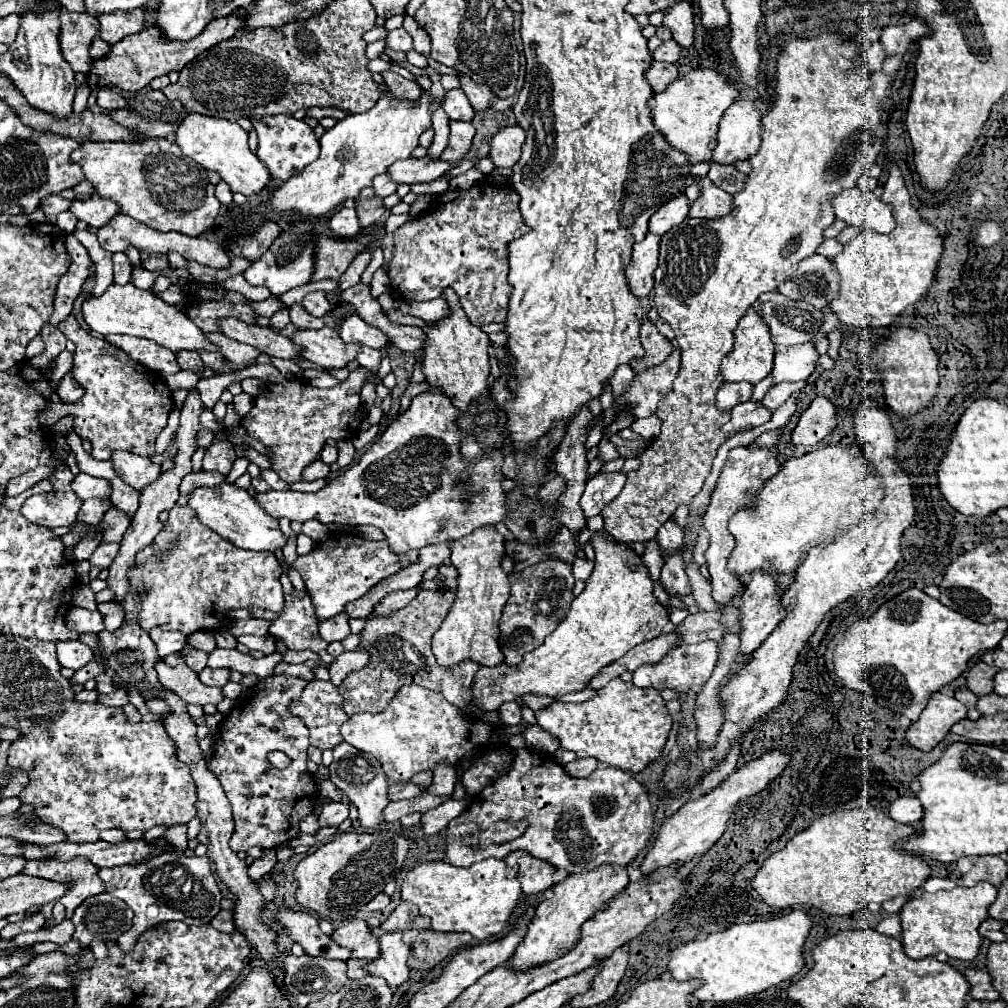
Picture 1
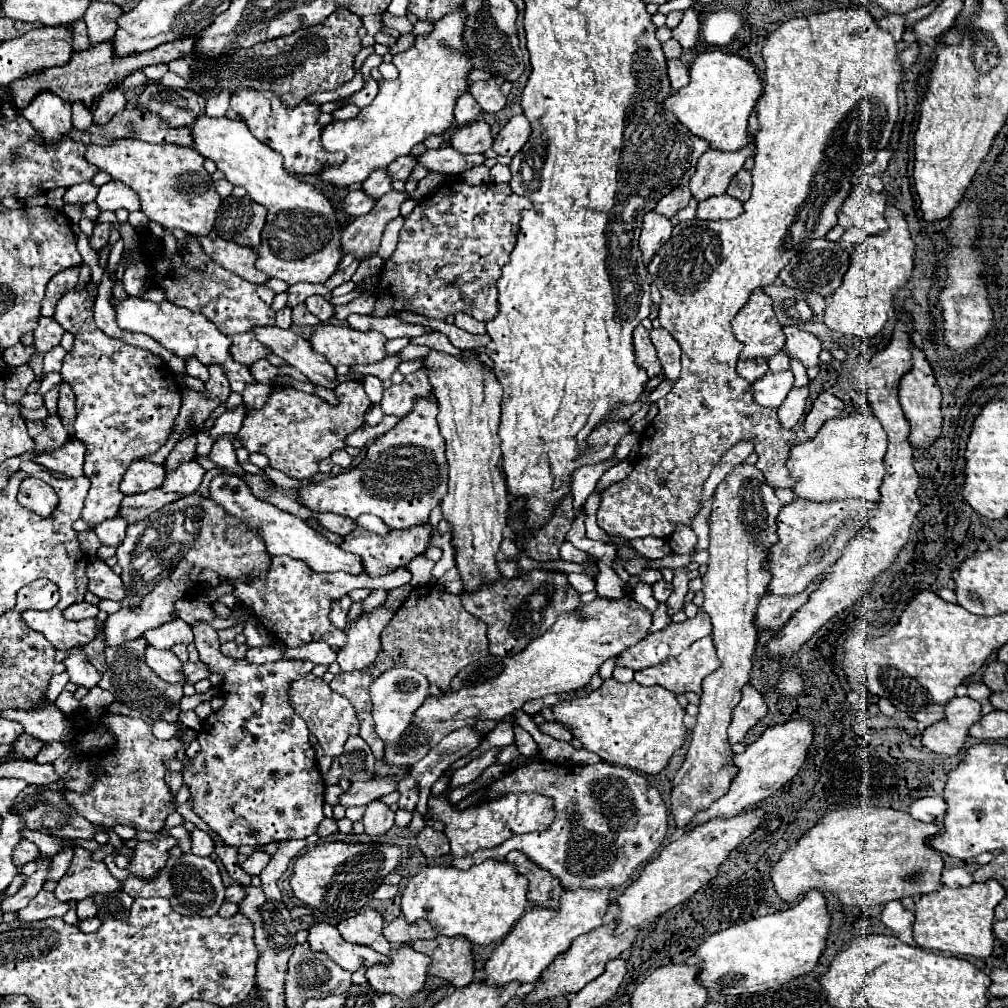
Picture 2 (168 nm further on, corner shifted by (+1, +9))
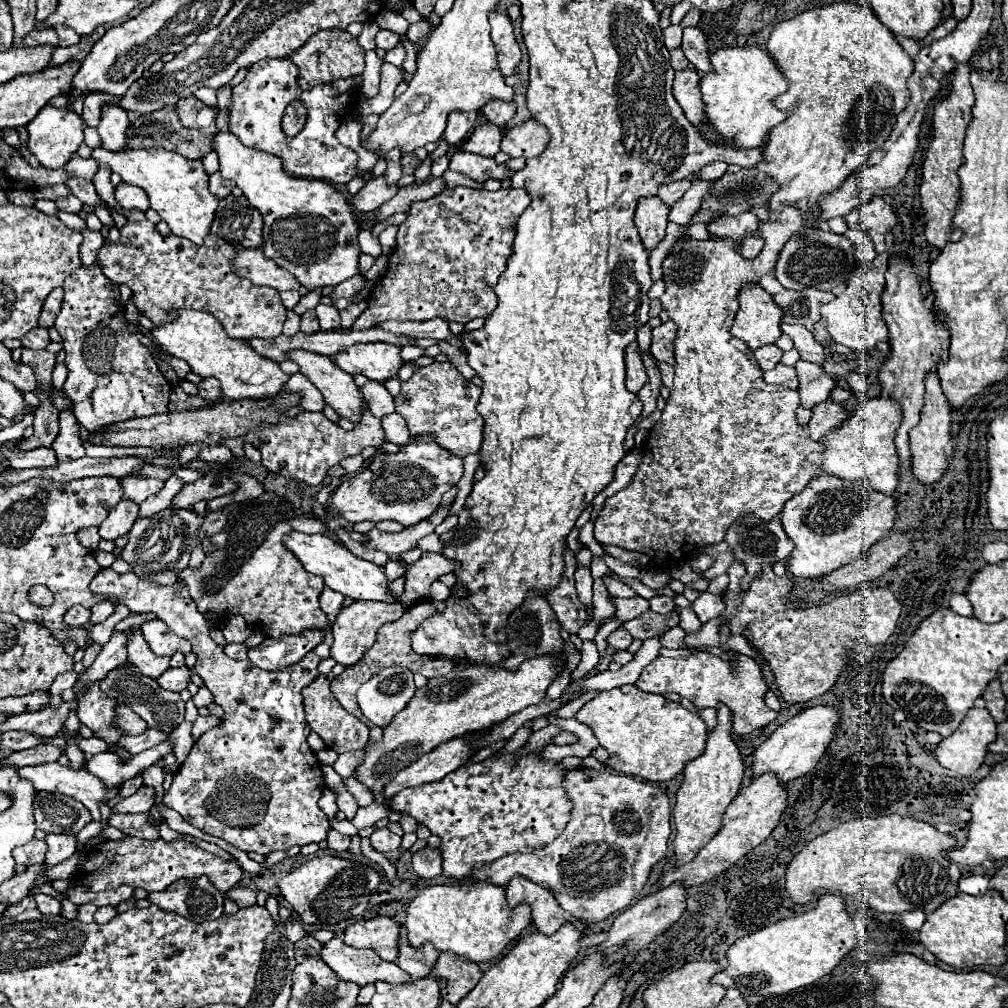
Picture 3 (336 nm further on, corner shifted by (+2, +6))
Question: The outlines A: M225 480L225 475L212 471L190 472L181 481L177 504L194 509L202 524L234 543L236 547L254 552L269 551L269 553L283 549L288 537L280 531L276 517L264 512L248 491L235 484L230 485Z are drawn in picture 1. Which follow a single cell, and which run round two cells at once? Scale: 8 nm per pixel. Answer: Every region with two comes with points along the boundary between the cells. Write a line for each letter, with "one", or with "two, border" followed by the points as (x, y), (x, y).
A: two, border (224, 482), (214, 486), (199, 486), (189, 497), (187, 505)

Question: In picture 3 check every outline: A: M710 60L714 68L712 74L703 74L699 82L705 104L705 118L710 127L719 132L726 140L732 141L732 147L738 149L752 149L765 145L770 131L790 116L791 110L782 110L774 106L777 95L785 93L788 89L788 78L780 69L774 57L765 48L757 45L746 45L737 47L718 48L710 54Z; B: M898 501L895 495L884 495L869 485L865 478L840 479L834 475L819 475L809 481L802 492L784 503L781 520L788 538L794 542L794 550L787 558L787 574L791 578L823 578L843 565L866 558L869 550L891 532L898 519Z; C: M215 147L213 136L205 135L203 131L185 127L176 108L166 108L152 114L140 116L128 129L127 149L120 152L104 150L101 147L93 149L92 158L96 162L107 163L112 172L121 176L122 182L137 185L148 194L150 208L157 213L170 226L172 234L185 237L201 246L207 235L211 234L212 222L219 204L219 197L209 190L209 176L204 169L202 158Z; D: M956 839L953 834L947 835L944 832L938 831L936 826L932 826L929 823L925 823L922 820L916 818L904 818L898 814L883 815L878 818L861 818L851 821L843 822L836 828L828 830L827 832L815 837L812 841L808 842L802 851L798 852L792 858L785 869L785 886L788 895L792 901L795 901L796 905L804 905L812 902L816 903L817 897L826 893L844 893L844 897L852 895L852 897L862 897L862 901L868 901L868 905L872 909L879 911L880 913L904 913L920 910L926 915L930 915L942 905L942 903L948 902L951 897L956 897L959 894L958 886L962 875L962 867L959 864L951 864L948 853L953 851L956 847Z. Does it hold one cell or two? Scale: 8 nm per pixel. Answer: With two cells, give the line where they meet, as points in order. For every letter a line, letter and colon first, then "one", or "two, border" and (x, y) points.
A: one
B: one
C: two, border (127, 148), (161, 147), (166, 150), (179, 152), (188, 158), (200, 160)
D: one

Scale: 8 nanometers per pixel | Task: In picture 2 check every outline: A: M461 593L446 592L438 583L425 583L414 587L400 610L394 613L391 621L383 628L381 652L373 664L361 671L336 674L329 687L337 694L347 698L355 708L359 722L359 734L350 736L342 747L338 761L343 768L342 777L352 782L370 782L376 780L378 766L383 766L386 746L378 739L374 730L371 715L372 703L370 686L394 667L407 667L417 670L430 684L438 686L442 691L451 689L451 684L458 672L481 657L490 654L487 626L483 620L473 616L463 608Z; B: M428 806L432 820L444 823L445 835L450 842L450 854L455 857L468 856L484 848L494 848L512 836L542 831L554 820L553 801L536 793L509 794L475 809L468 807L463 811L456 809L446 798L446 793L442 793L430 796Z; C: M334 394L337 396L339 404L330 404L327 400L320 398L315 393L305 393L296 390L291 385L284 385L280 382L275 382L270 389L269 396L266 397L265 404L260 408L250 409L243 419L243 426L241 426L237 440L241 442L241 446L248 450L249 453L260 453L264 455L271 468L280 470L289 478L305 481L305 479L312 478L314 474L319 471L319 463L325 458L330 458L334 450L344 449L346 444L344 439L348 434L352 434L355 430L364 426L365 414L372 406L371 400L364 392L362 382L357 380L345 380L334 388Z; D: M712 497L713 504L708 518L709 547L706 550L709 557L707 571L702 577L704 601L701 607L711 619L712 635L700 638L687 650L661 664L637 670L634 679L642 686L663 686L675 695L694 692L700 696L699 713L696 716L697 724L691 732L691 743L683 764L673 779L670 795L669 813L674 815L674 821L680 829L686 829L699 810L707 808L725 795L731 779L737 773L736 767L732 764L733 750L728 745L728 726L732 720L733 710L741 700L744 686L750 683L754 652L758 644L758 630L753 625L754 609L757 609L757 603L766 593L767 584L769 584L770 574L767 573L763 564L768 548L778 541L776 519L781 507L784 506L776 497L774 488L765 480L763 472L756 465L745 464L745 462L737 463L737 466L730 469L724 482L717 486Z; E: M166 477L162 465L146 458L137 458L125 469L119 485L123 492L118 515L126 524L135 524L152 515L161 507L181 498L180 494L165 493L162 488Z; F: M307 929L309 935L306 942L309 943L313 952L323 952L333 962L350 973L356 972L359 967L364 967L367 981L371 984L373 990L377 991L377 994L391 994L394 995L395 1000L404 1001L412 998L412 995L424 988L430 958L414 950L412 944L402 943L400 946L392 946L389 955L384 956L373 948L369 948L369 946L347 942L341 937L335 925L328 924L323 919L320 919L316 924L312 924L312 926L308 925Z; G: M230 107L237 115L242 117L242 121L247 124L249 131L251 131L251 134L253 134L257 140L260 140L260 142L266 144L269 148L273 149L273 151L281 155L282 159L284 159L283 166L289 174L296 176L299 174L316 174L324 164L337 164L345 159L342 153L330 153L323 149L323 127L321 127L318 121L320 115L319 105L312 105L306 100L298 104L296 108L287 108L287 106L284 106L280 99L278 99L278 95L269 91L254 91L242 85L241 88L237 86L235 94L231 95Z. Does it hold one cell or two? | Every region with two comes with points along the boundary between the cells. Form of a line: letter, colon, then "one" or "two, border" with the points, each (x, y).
A: two, border (357, 735), (360, 735), (366, 741), (377, 766)
B: one
C: one
D: two, border (712, 635), (715, 655), (719, 665), (702, 680), (700, 696)
E: two, border (159, 487), (141, 491), (124, 496)
F: two, border (388, 956), (386, 962), (377, 961), (365, 968)
G: one

